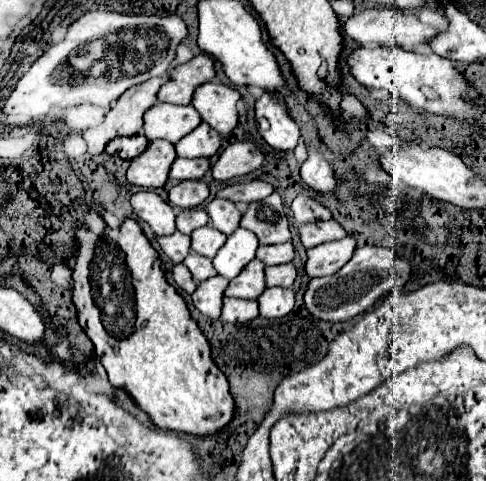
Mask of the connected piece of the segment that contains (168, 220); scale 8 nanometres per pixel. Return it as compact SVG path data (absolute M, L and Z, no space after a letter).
M137 192L131 198L131 206L137 216L153 228L157 236L167 236L175 232L175 212L159 194Z

